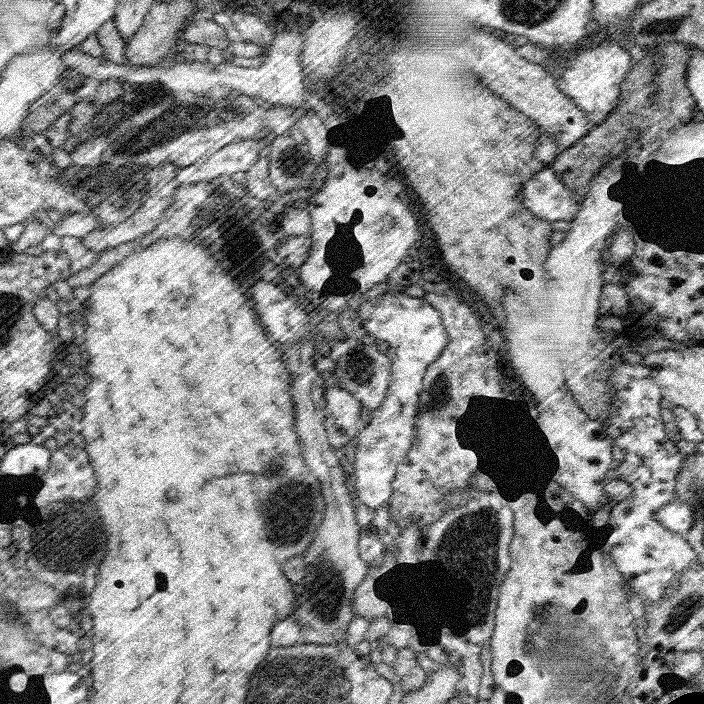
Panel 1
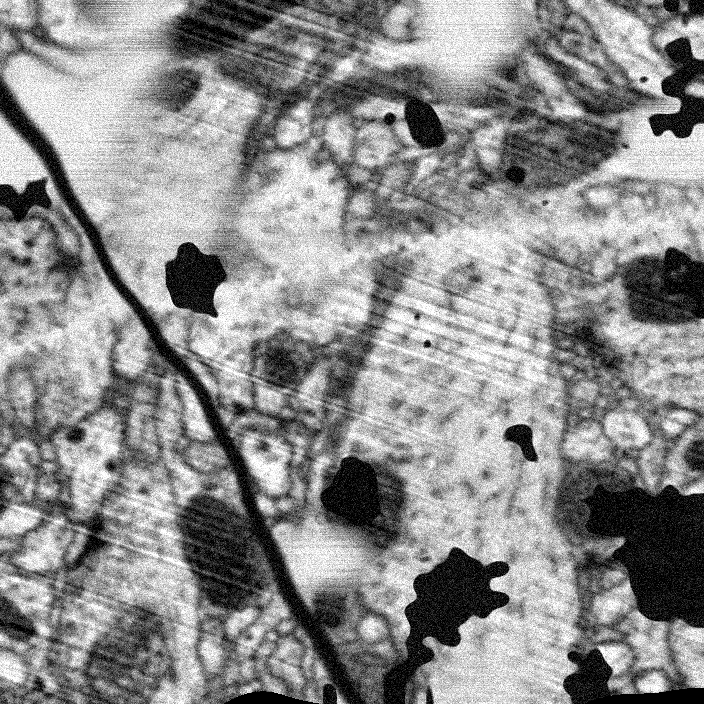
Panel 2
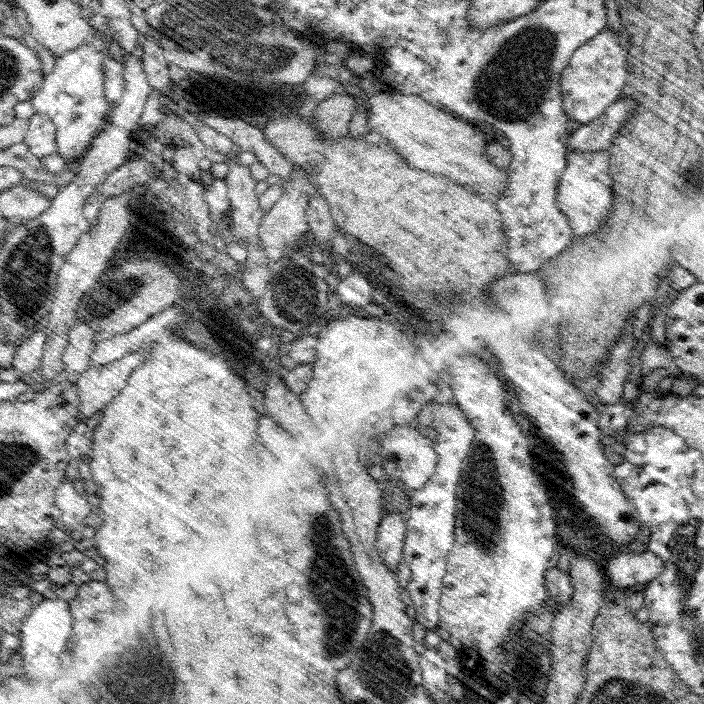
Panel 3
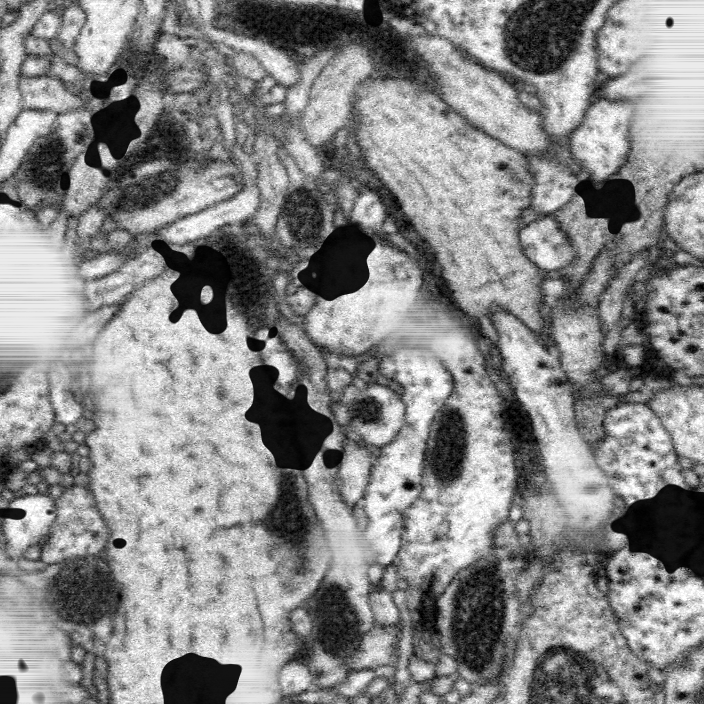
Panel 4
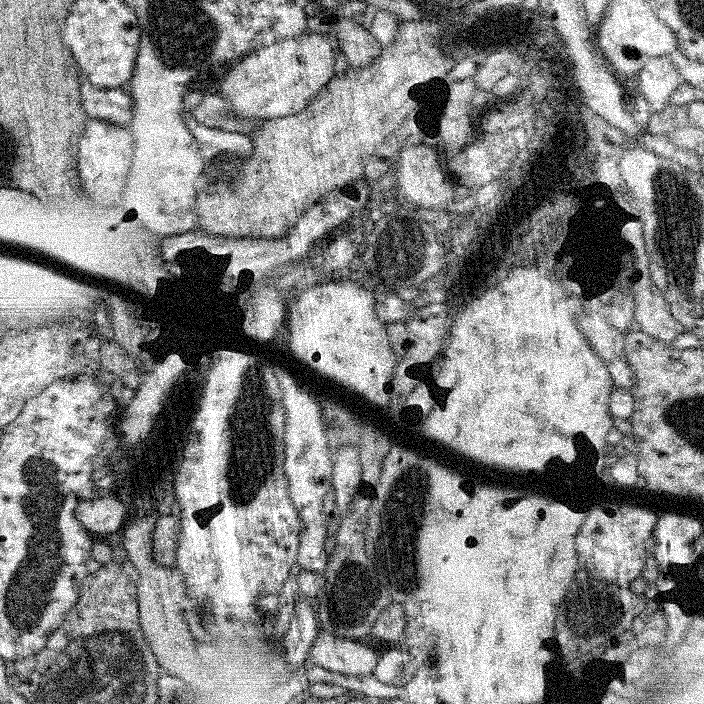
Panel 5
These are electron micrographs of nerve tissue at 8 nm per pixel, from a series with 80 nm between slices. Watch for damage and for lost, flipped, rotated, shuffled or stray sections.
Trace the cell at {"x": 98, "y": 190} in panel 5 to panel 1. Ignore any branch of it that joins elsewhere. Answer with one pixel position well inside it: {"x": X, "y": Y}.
{"x": 592, "y": 80}

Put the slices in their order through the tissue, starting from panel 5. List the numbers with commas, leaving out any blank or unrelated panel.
5, 3, 4, 1, 2

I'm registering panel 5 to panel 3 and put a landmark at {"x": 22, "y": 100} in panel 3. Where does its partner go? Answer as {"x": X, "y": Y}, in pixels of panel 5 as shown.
{"x": 679, "y": 33}

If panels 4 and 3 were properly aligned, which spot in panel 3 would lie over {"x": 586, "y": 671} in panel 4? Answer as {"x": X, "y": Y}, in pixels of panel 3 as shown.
{"x": 642, "y": 700}

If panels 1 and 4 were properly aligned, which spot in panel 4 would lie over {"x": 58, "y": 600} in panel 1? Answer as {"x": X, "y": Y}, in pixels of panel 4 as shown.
{"x": 69, "y": 650}

